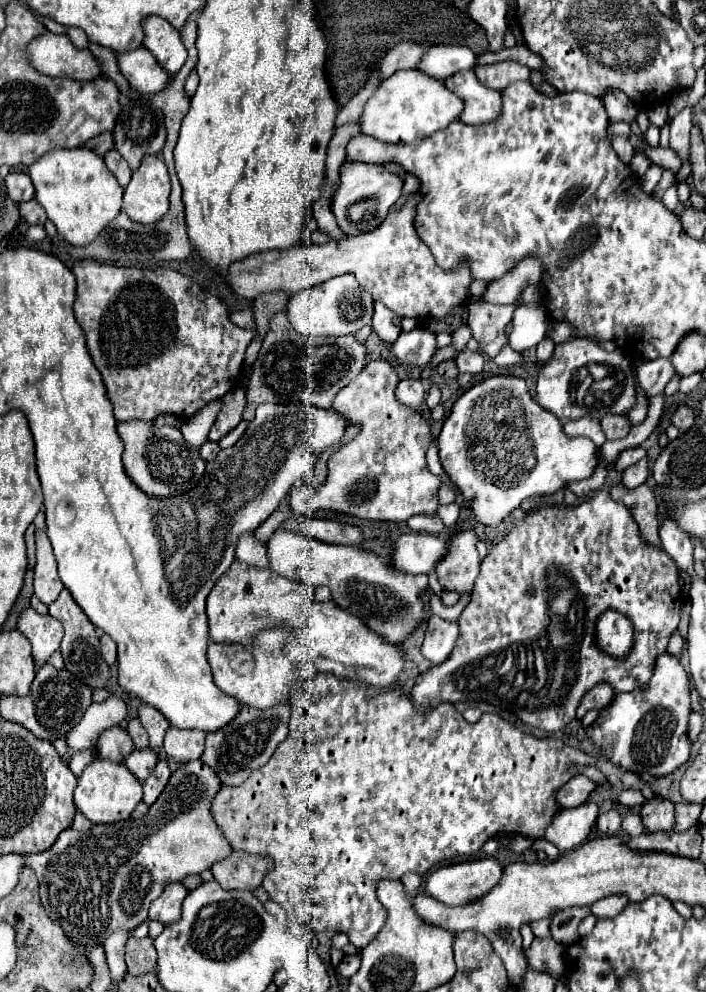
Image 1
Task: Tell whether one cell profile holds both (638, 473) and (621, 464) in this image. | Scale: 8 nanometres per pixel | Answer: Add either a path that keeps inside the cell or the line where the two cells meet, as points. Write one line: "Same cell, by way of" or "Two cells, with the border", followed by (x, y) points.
Two cells, with the border (623, 472), (631, 464), (637, 463), (645, 455)

